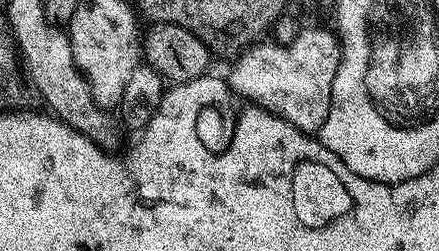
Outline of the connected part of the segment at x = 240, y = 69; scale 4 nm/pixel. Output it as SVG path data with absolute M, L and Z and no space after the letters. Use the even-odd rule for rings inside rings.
M306 27L290 45L266 40L249 46L233 62L234 70L228 76L229 88L251 101L251 106L282 117L299 132L321 134L332 103L332 79L336 79L336 67L340 63L342 48L338 46L337 36L331 30L329 33L326 29Z

